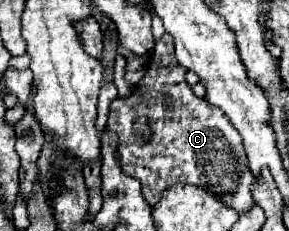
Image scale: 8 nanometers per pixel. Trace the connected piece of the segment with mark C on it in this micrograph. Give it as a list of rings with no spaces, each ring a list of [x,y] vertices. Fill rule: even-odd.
[[[165,32],[163,38],[155,42],[147,72],[135,86],[133,94],[125,100],[111,102],[107,128],[119,134],[117,148],[121,170],[141,180],[143,196],[149,206],[155,206],[165,190],[175,184],[195,184],[211,194],[217,194],[217,198],[237,214],[249,212],[255,206],[255,178],[247,166],[241,136],[221,110],[209,106],[191,92],[185,82],[185,72],[187,70],[181,70],[173,54],[173,38]],[[139,116],[149,118],[149,140],[135,130],[135,120]]]

